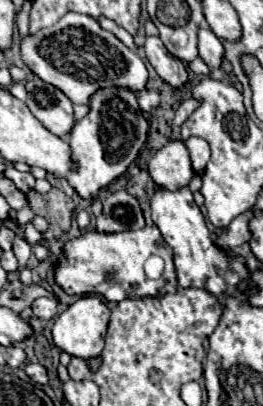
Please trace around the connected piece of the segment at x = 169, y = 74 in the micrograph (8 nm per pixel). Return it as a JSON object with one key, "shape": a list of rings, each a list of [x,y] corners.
{"shape":[[[147,36],[145,56],[147,56],[149,64],[155,68],[155,72],[161,76],[161,80],[165,80],[171,88],[181,88],[183,84],[187,84],[187,68],[185,68],[185,64],[179,58],[171,56],[167,52],[161,38]]]}

